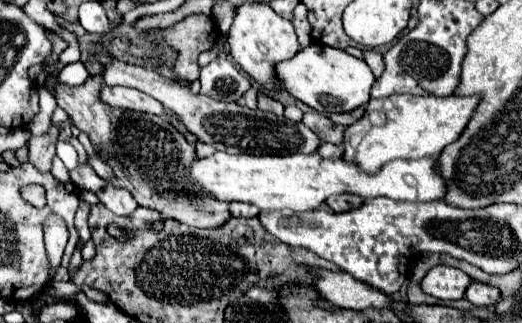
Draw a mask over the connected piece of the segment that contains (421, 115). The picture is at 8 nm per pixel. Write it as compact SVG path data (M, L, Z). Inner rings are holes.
M391 95L387 99L371 99L365 107L365 115L349 125L343 135L343 157L355 163L359 171L375 173L383 163L391 159L423 159L439 157L443 147L453 143L467 125L477 97L415 97L415 95Z

